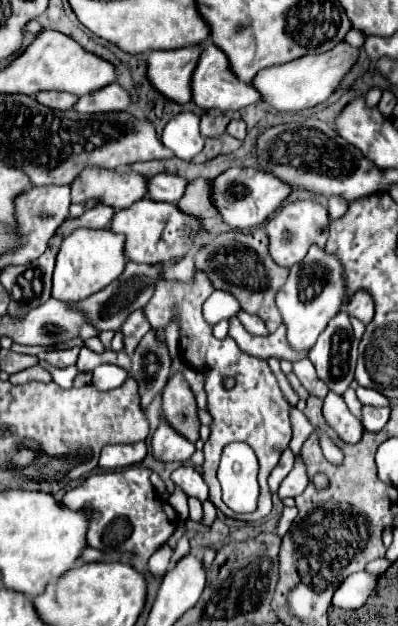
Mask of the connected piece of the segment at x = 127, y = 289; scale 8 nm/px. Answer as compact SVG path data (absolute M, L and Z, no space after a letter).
M129 262L125 266L125 272L107 288L99 290L99 294L91 294L89 298L81 300L81 302L73 302L69 304L73 310L81 312L87 320L89 326L93 326L97 332L103 332L103 330L109 330L111 326L123 326L123 322L139 308L143 308L151 294L153 294L153 286L155 282L159 280L159 272L161 272L161 266L143 266L143 264L135 264L135 262Z

